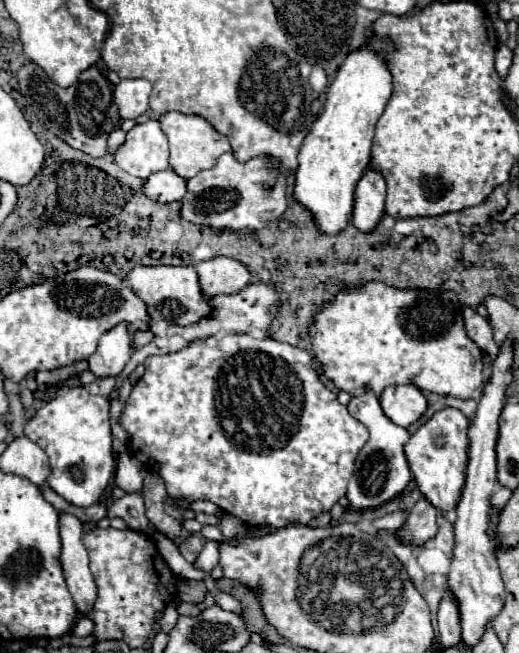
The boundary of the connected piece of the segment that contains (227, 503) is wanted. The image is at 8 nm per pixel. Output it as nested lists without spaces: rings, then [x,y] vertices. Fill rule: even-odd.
[[[231,333],[223,339],[207,339],[201,343],[191,343],[183,351],[169,353],[169,355],[155,355],[145,361],[145,375],[133,387],[125,411],[121,415],[121,425],[131,437],[133,455],[147,465],[149,469],[157,471],[167,487],[169,497],[185,497],[189,501],[211,501],[219,505],[223,511],[235,515],[249,527],[255,525],[271,525],[271,527],[285,527],[285,525],[307,525],[313,517],[329,511],[343,495],[349,483],[349,477],[355,469],[357,453],[369,441],[369,431],[357,419],[353,419],[345,405],[337,401],[337,395],[327,389],[313,365],[313,357],[305,349],[291,347],[287,343],[279,343],[275,339],[255,339],[251,335],[237,335]]]

